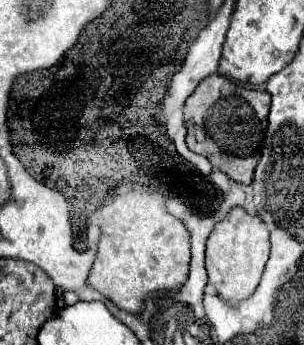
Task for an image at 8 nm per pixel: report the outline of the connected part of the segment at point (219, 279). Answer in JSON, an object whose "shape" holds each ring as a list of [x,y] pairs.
{"shape":[[[232,208],[224,220],[220,220],[206,244],[206,270],[208,282],[212,282],[218,294],[226,300],[242,300],[254,292],[260,282],[264,264],[270,254],[270,232],[258,214],[250,214],[244,208]]]}

